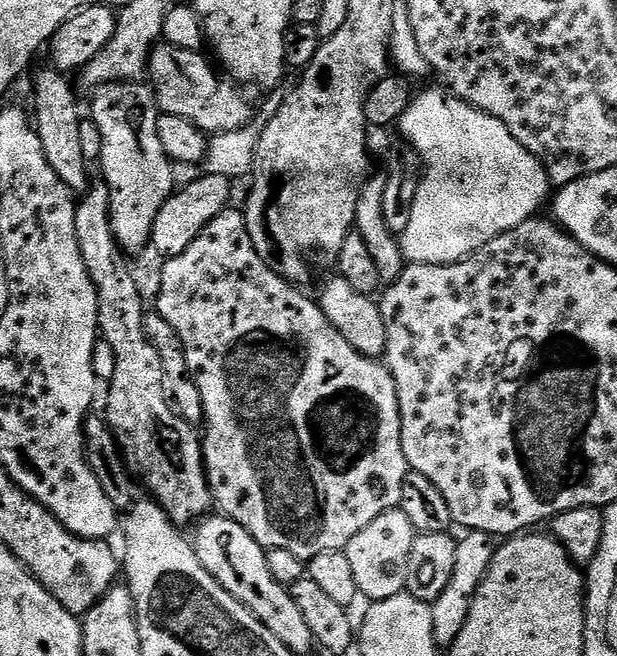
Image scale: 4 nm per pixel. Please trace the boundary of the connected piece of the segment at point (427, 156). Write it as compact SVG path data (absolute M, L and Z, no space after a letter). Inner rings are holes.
M435 87L425 92L417 91L398 121L398 129L404 135L401 137L415 148L422 161L410 229L412 252L410 248L406 256L408 264L457 264L459 260L473 256L479 248L486 246L486 242L533 219L550 196L544 164L534 158L498 118L470 106L443 87Z

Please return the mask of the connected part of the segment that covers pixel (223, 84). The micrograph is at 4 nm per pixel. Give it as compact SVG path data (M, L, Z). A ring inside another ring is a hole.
M167 42L157 43L148 59L148 76L156 94L157 109L166 116L186 118L186 122L205 134L230 132L253 123L254 108L252 112L251 102L244 97L245 89L231 78L220 80L217 65L212 65L204 55L203 51L182 50Z

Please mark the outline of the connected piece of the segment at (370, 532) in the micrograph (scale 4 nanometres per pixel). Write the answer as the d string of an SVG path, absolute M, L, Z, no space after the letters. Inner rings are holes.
M393 510L374 518L362 534L354 534L346 549L350 558L350 567L354 569L354 582L358 582L360 596L369 601L385 600L394 594L405 591L408 583L410 550L414 546L418 533L410 518L399 510Z

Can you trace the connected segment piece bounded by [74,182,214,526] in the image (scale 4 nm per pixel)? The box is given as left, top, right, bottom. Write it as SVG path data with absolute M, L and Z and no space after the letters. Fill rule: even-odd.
M103 182L93 183L79 197L74 214L74 234L78 234L78 250L82 250L82 262L86 262L98 298L99 335L110 342L114 358L118 358L114 378L107 385L108 425L116 433L129 473L148 487L147 495L162 506L173 524L195 525L209 515L214 504L208 472L204 468L202 440L197 429L187 424L170 403L162 358L158 358L158 350L154 350L144 329L146 307L136 285L136 276L110 226L108 187Z

